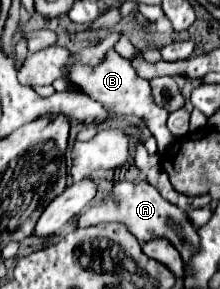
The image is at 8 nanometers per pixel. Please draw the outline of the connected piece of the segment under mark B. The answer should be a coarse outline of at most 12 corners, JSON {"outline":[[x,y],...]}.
{"outline":[[113,48],[73,82],[119,116],[143,118],[163,154],[175,136],[147,80]]}

